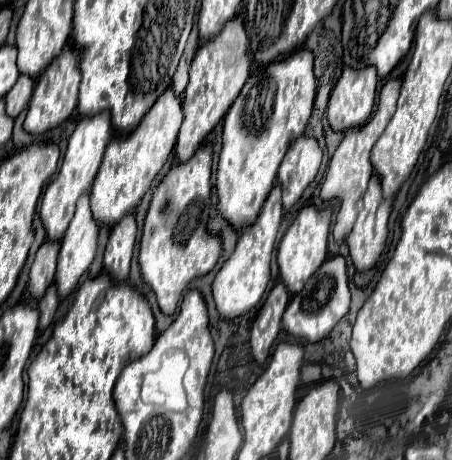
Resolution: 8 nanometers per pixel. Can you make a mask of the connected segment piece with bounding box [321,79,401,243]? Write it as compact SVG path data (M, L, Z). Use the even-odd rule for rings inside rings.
M391 79L391 81L387 81L383 85L377 109L373 111L371 119L363 127L347 131L343 141L341 141L341 145L337 147L335 155L329 161L329 169L327 169L325 181L321 185L321 199L325 199L325 201L339 199L341 201L337 217L335 217L335 225L333 225L333 237L335 237L337 243L341 243L349 235L349 229L353 229L357 213L361 211L361 203L359 201L363 199L363 193L365 193L367 183L369 183L369 177L373 173L373 165L369 161L369 155L371 155L371 149L373 149L375 141L381 137L381 133L385 131L389 119L395 113L395 103L397 103L397 97L399 97L399 89L401 89L401 81L399 79Z

